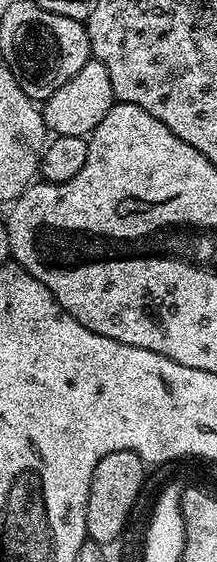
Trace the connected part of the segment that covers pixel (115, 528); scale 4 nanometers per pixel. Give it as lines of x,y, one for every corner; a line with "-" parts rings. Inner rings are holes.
114,451
101,461
97,461
97,469
93,469
93,481
89,485
89,501
85,509
85,525
87,538
95,543
110,545
118,540
126,528
127,518
135,502
141,499
143,491
143,458
132,451

